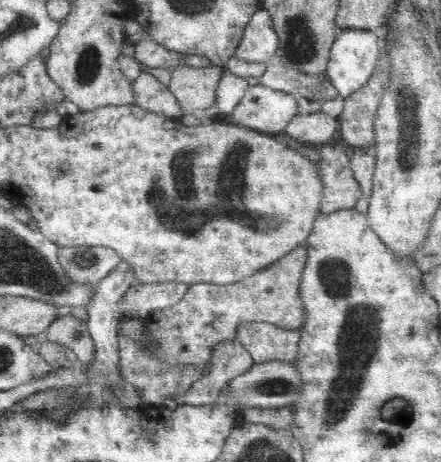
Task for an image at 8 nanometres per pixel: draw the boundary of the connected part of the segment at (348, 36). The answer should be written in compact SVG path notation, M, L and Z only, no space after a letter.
M342 28L335 37L330 50L325 76L333 83L342 98L345 99L358 91L370 79L381 51L376 43L378 43L376 35L365 29Z

